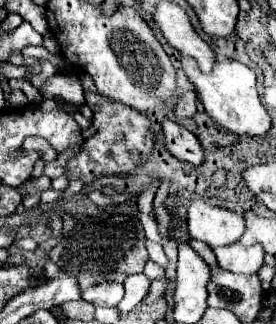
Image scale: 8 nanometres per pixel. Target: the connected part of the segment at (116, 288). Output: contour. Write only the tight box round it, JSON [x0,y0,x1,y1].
[82,282,124,306]

